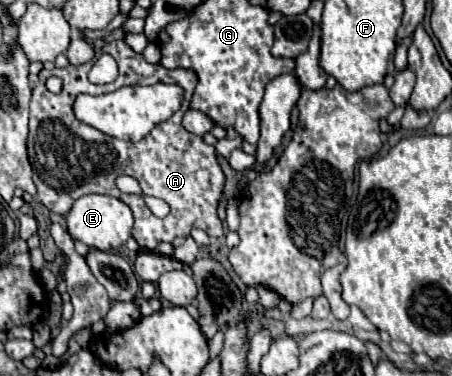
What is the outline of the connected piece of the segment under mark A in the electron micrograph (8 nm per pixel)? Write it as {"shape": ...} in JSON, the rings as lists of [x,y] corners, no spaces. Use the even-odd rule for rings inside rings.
{"shape":[[[124,40],[104,44],[100,54],[110,54],[116,60],[120,70],[118,78],[110,84],[100,86],[88,80],[88,72],[92,64],[96,62],[96,58],[80,66],[68,64],[66,68],[40,72],[40,82],[34,86],[32,100],[30,100],[30,134],[28,134],[28,156],[34,168],[34,184],[38,188],[38,198],[48,210],[66,216],[72,204],[80,196],[86,196],[86,194],[114,196],[122,200],[126,206],[130,206],[134,214],[132,238],[142,248],[148,248],[148,250],[154,250],[160,242],[172,242],[176,236],[186,238],[190,236],[192,228],[200,228],[208,236],[220,238],[224,234],[224,226],[222,226],[222,220],[218,218],[218,204],[222,198],[226,176],[216,160],[214,146],[206,144],[202,136],[190,134],[182,126],[182,116],[190,108],[190,98],[198,84],[196,74],[182,68],[168,70],[160,64],[148,64],[142,58],[142,54],[136,54]],[[50,76],[56,76],[62,80],[60,94],[52,94],[46,88],[46,80]],[[158,82],[182,86],[186,90],[184,104],[172,118],[158,124],[140,142],[110,138],[102,134],[100,130],[94,130],[92,126],[86,126],[84,122],[78,122],[78,118],[74,118],[72,106],[78,94],[98,96],[104,92],[114,92],[122,86],[132,86],[132,84],[146,86],[146,84],[158,84]],[[120,174],[136,178],[142,194],[120,192],[116,186],[116,178]],[[144,196],[162,198],[170,206],[170,214],[166,218],[156,218],[146,206]]]}

